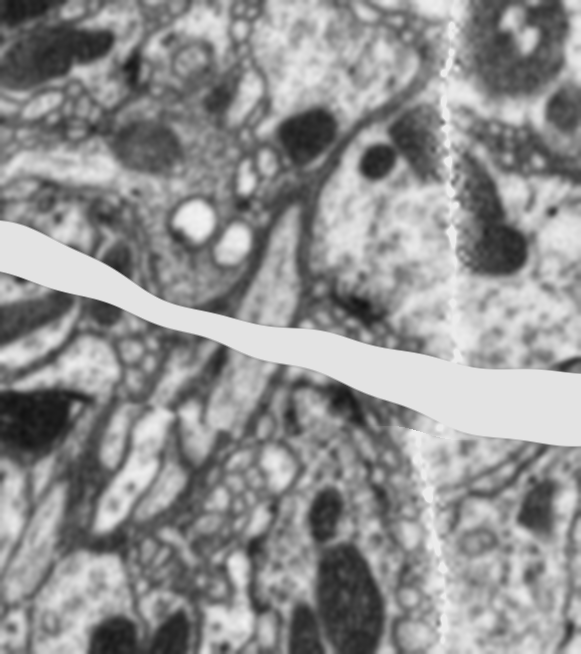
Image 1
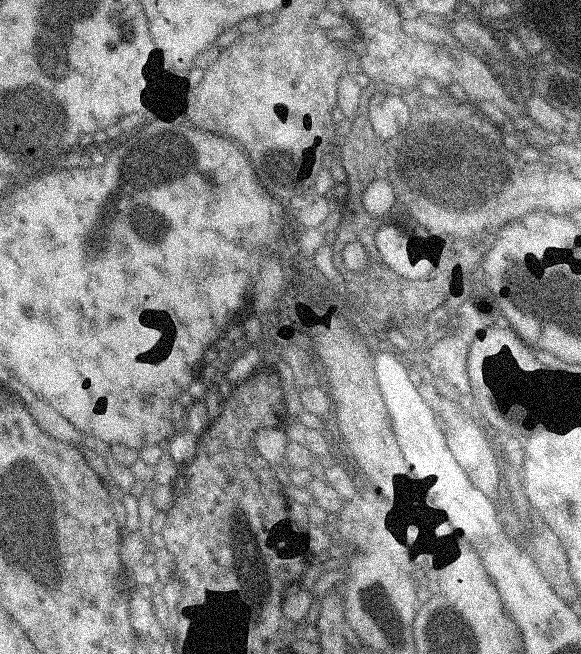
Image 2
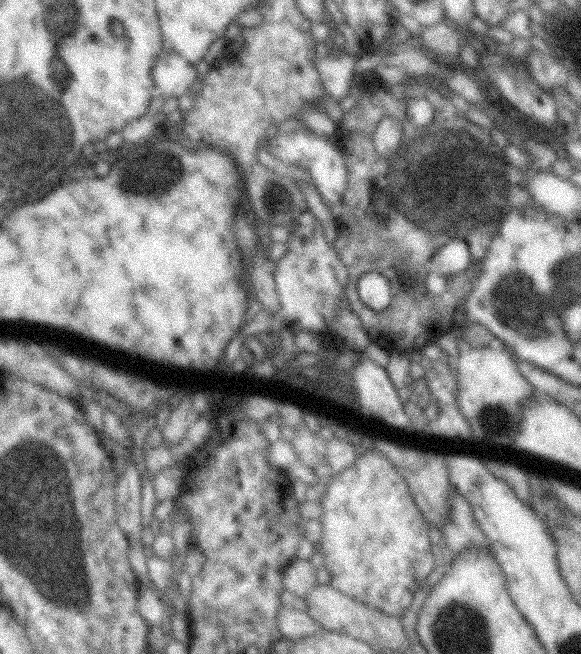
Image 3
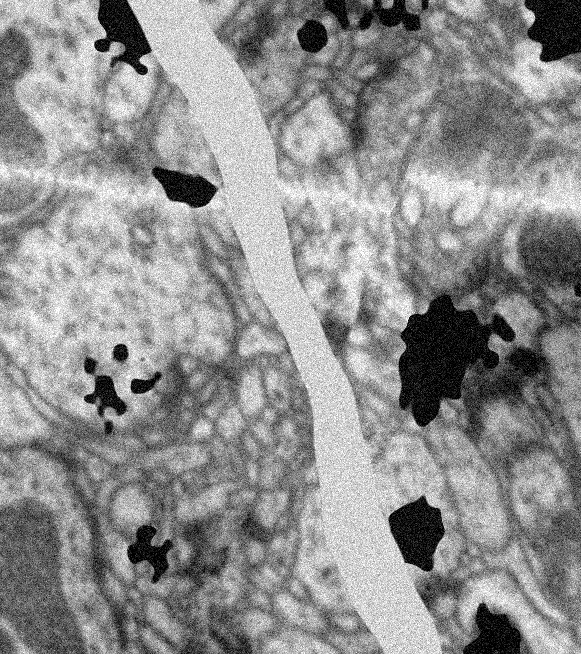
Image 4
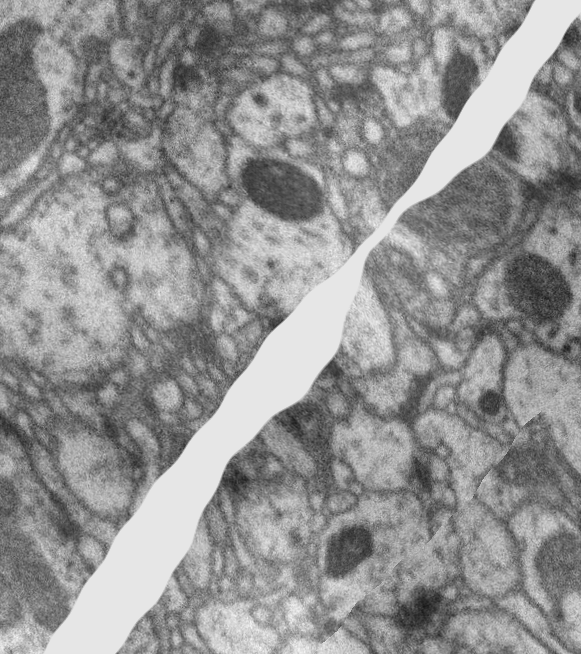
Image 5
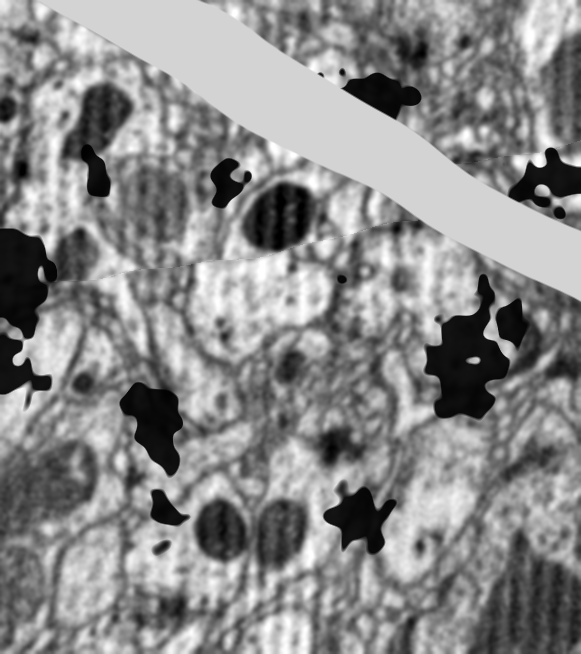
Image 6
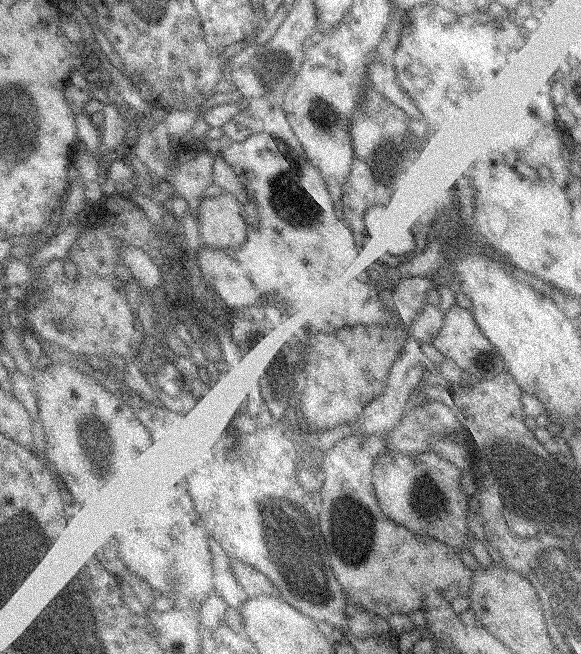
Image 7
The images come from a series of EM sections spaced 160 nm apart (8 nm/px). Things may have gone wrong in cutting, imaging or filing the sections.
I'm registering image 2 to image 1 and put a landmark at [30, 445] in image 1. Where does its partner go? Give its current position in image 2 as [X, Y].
[535, 443]

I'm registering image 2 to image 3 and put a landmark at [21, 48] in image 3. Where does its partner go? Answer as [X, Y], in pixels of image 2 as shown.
[23, 39]

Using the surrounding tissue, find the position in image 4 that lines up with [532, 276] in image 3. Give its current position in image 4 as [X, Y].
[568, 231]

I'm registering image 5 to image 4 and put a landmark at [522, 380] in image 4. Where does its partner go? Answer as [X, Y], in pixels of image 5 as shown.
[490, 427]

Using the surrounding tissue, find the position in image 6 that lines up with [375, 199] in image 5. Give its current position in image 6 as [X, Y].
[190, 219]

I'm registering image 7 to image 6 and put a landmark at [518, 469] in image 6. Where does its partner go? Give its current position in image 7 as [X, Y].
[30, 445]

